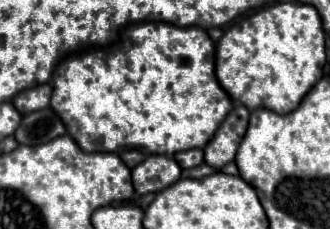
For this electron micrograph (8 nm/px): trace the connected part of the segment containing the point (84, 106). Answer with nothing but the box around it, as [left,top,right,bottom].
[52,22,232,156]

